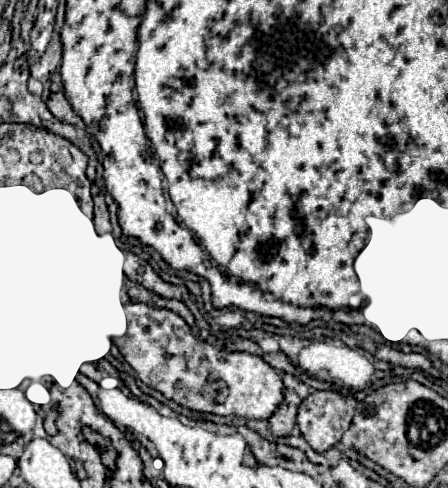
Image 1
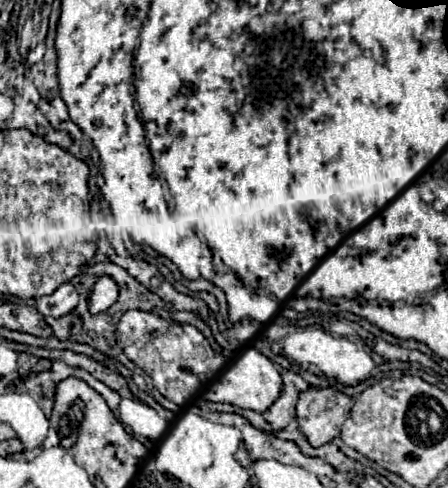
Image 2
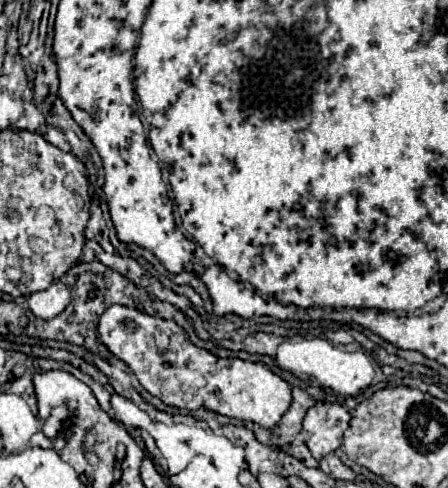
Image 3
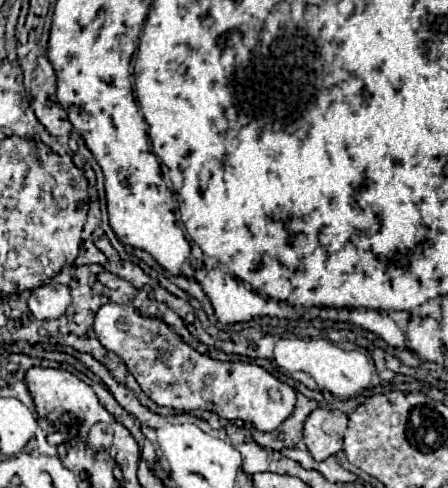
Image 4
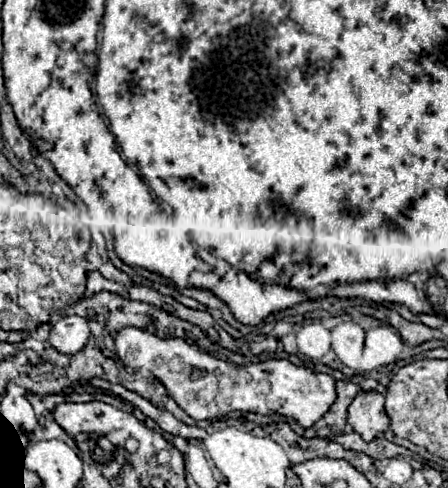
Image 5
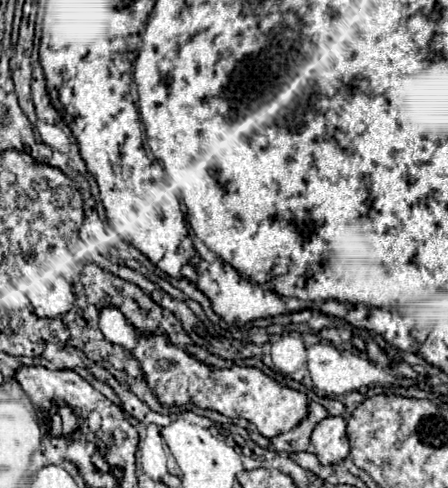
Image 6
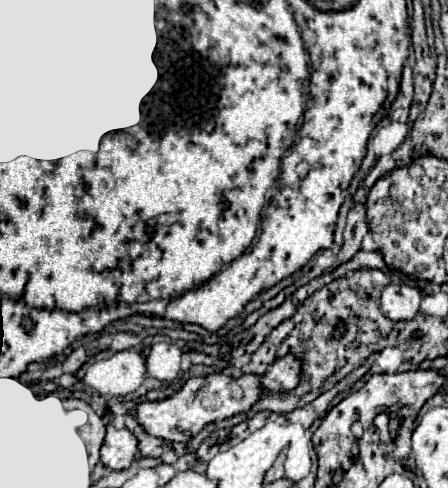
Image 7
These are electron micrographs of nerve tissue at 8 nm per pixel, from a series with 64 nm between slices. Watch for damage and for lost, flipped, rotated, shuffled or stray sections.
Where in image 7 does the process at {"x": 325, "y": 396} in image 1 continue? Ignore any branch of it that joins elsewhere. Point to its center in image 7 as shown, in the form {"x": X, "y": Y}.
{"x": 117, "y": 452}

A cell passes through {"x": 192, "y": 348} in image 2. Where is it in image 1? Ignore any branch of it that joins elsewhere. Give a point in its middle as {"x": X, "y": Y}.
{"x": 159, "y": 346}

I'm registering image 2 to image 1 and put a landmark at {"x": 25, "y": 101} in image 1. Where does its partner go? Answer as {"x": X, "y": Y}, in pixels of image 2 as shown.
{"x": 22, "y": 105}

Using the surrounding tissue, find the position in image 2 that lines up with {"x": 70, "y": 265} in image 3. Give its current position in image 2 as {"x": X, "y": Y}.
{"x": 80, "y": 267}

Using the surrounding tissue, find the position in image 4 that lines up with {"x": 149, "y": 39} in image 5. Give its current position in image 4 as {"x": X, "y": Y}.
{"x": 197, "y": 29}

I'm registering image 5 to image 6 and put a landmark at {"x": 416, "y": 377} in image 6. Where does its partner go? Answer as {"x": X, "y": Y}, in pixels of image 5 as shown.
{"x": 442, "y": 340}

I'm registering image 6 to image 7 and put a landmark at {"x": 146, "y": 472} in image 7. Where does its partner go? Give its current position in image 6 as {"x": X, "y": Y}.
{"x": 304, "y": 469}

